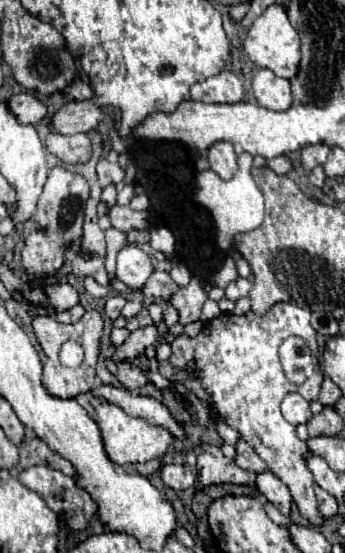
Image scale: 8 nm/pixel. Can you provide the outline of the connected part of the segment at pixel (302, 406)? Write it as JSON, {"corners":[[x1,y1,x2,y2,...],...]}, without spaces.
{"corners":[[287,394,283,404,281,404,281,412,283,412,285,420,293,426,305,424,313,416,311,408,309,408,309,402,299,394]]}

